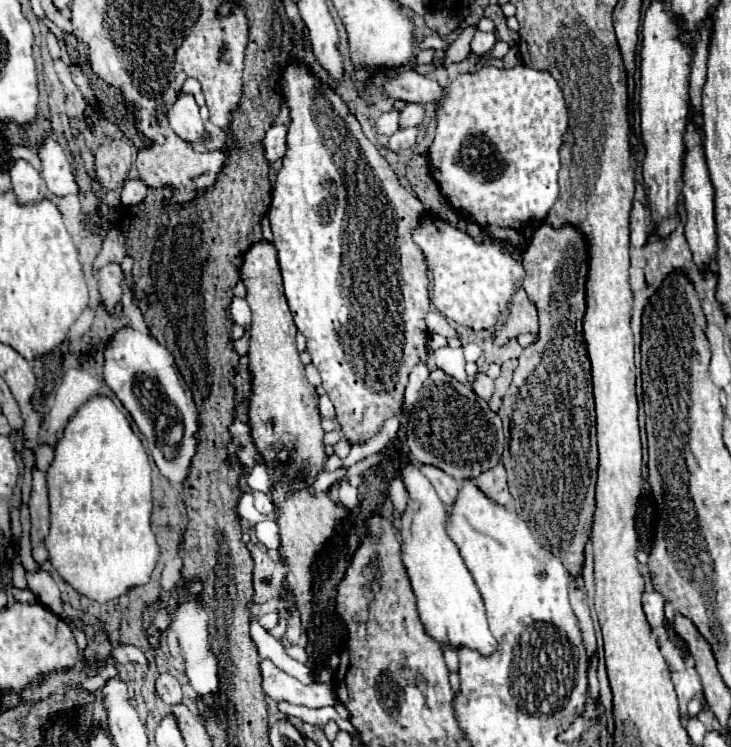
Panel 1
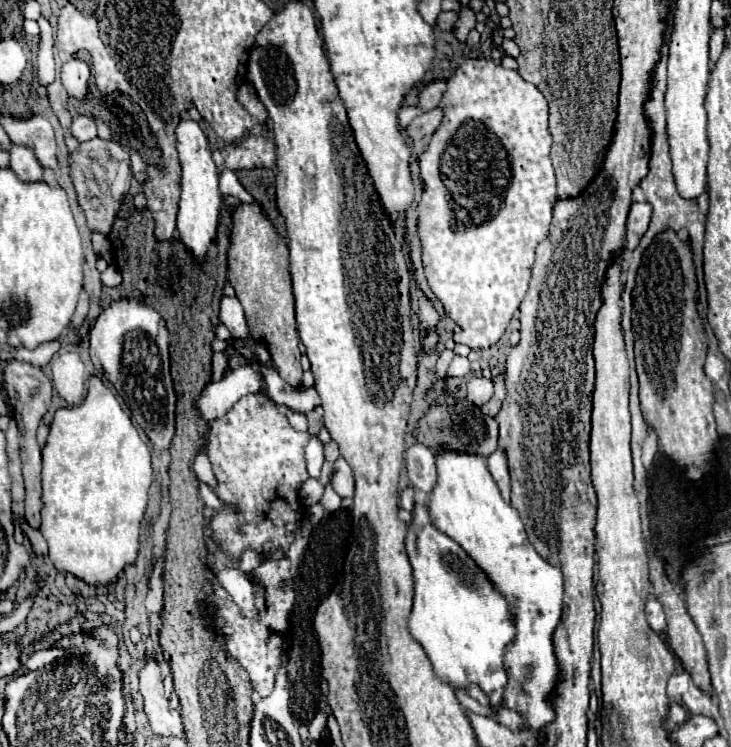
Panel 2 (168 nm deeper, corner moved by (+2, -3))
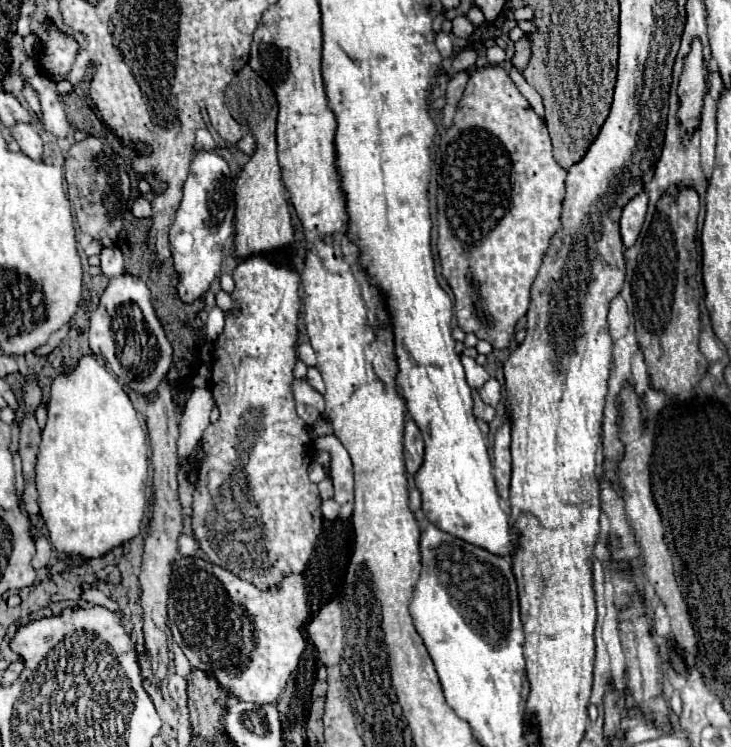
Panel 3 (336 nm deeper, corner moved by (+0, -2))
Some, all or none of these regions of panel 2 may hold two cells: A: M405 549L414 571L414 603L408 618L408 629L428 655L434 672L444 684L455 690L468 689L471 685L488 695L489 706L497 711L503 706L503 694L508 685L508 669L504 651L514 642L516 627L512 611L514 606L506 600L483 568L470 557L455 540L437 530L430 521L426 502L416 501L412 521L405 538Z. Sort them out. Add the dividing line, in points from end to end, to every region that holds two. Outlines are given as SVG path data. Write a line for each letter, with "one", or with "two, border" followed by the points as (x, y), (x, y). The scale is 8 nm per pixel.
A: one

